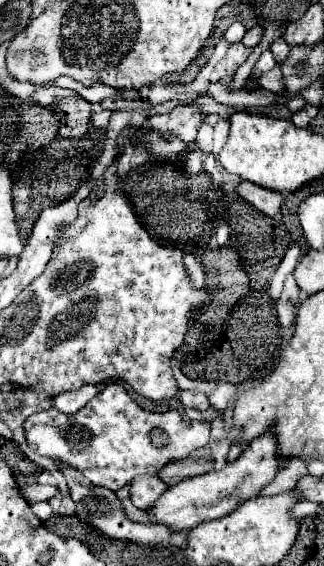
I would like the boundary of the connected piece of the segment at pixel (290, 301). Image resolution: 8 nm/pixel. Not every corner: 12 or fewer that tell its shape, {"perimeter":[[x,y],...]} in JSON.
{"perimeter":[[293,274],[285,278],[277,315],[282,326],[292,325],[299,304]]}

